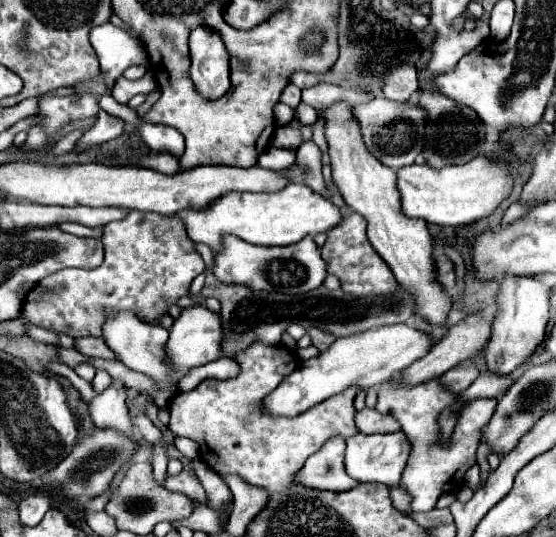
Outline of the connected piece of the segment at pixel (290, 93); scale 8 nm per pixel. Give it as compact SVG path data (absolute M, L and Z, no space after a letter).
M289 83L287 89L285 89L283 95L281 95L281 101L283 101L285 105L289 105L289 107L297 107L297 105L301 103L301 89L299 89L297 85Z

